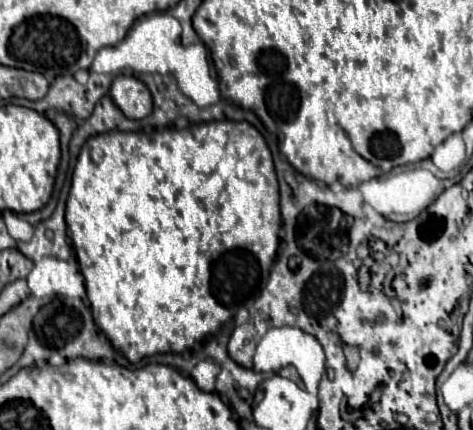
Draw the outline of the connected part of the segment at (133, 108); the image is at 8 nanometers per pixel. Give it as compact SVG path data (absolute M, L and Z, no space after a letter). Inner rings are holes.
M118 75L110 87L110 97L128 119L144 119L152 111L152 95L134 75Z

